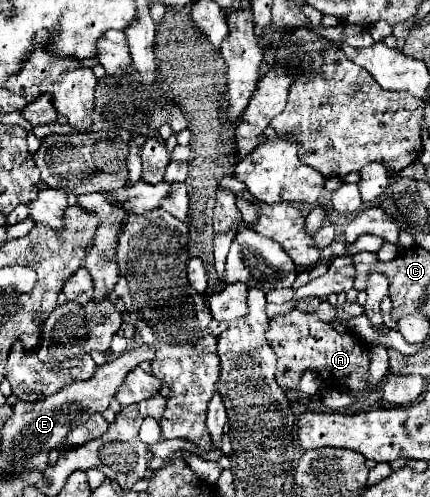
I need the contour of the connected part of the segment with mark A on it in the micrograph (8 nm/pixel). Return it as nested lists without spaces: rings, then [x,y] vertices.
[[[294,309],[288,315],[280,315],[270,321],[266,331],[266,341],[276,353],[276,381],[282,389],[296,389],[304,369],[314,369],[328,383],[334,381],[336,387],[350,391],[366,391],[368,383],[368,363],[370,347],[362,345],[354,333],[336,333],[336,329],[318,319],[316,313],[302,313]]]

